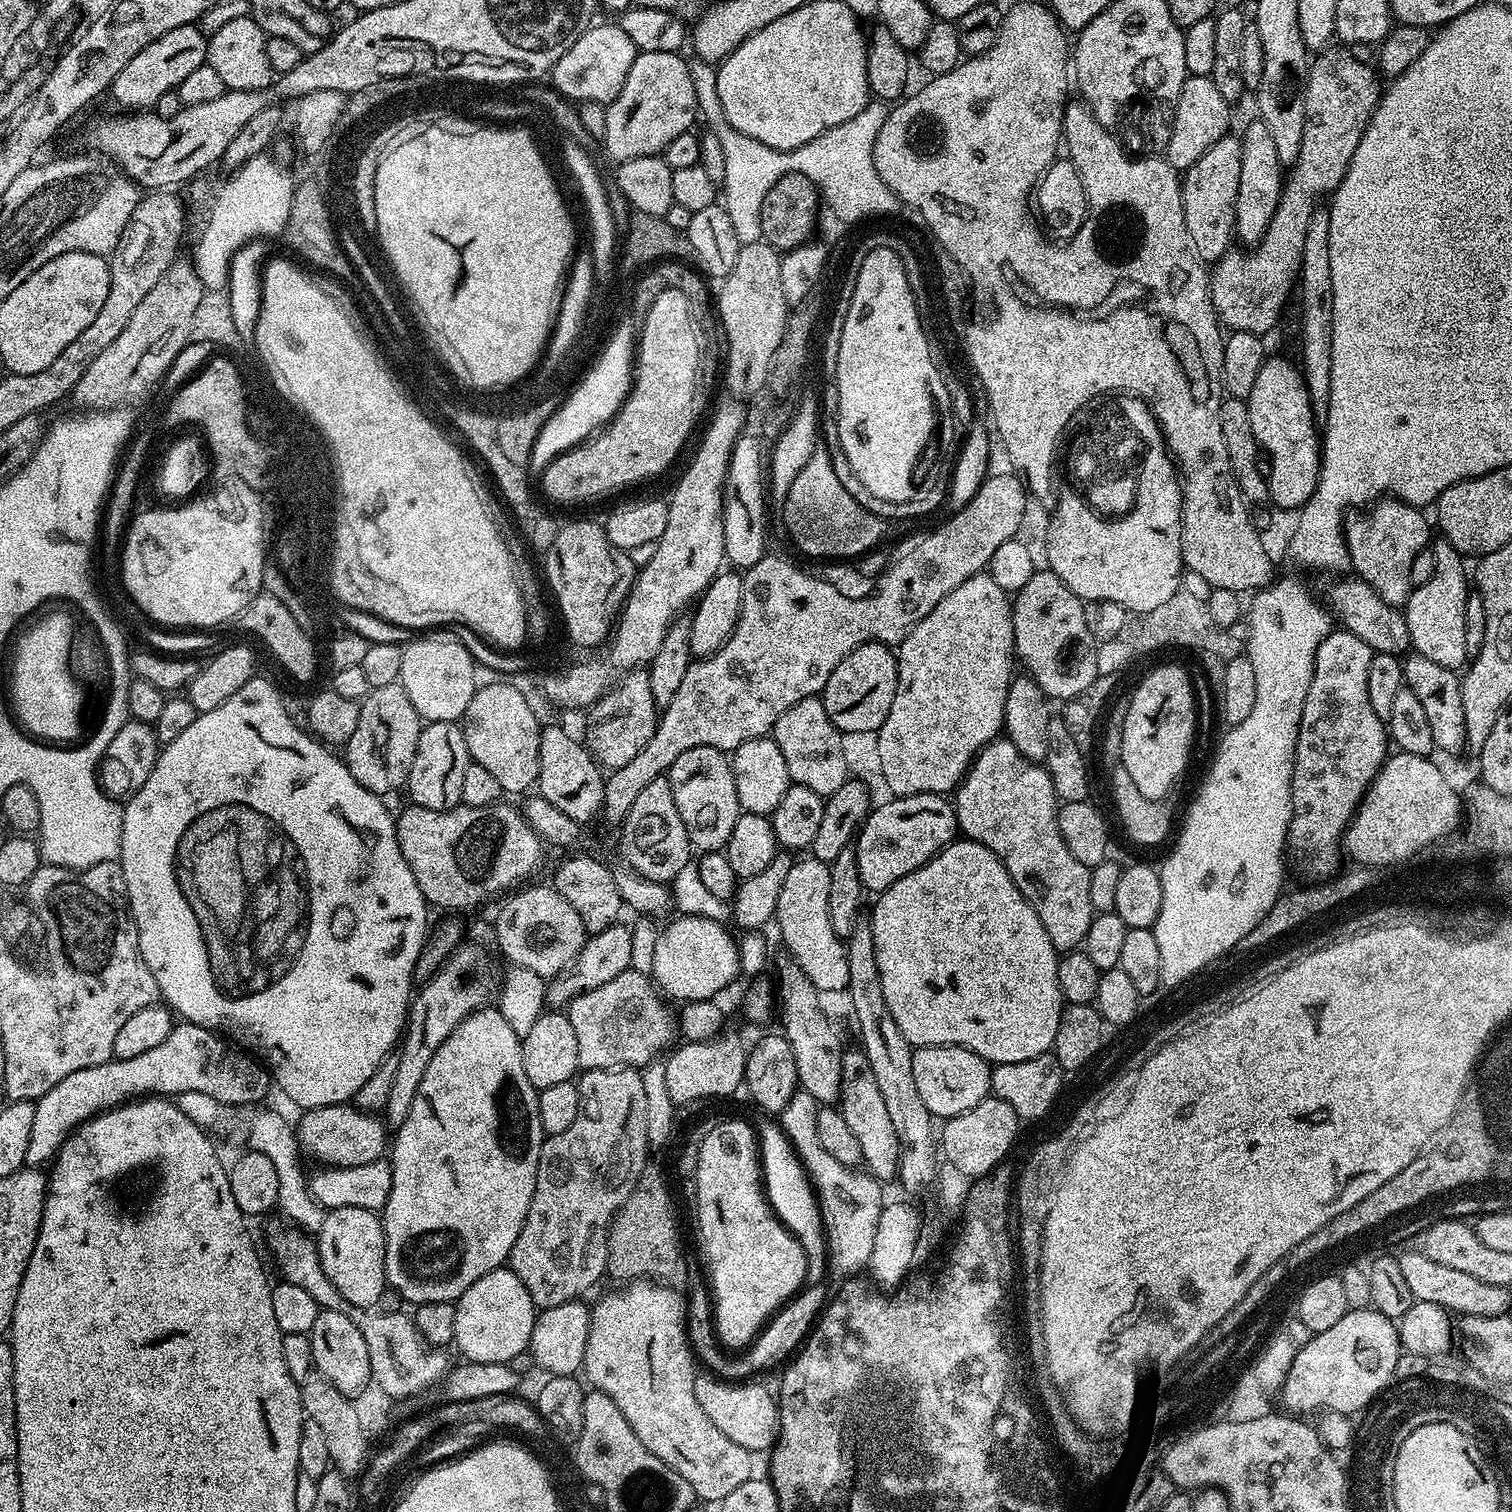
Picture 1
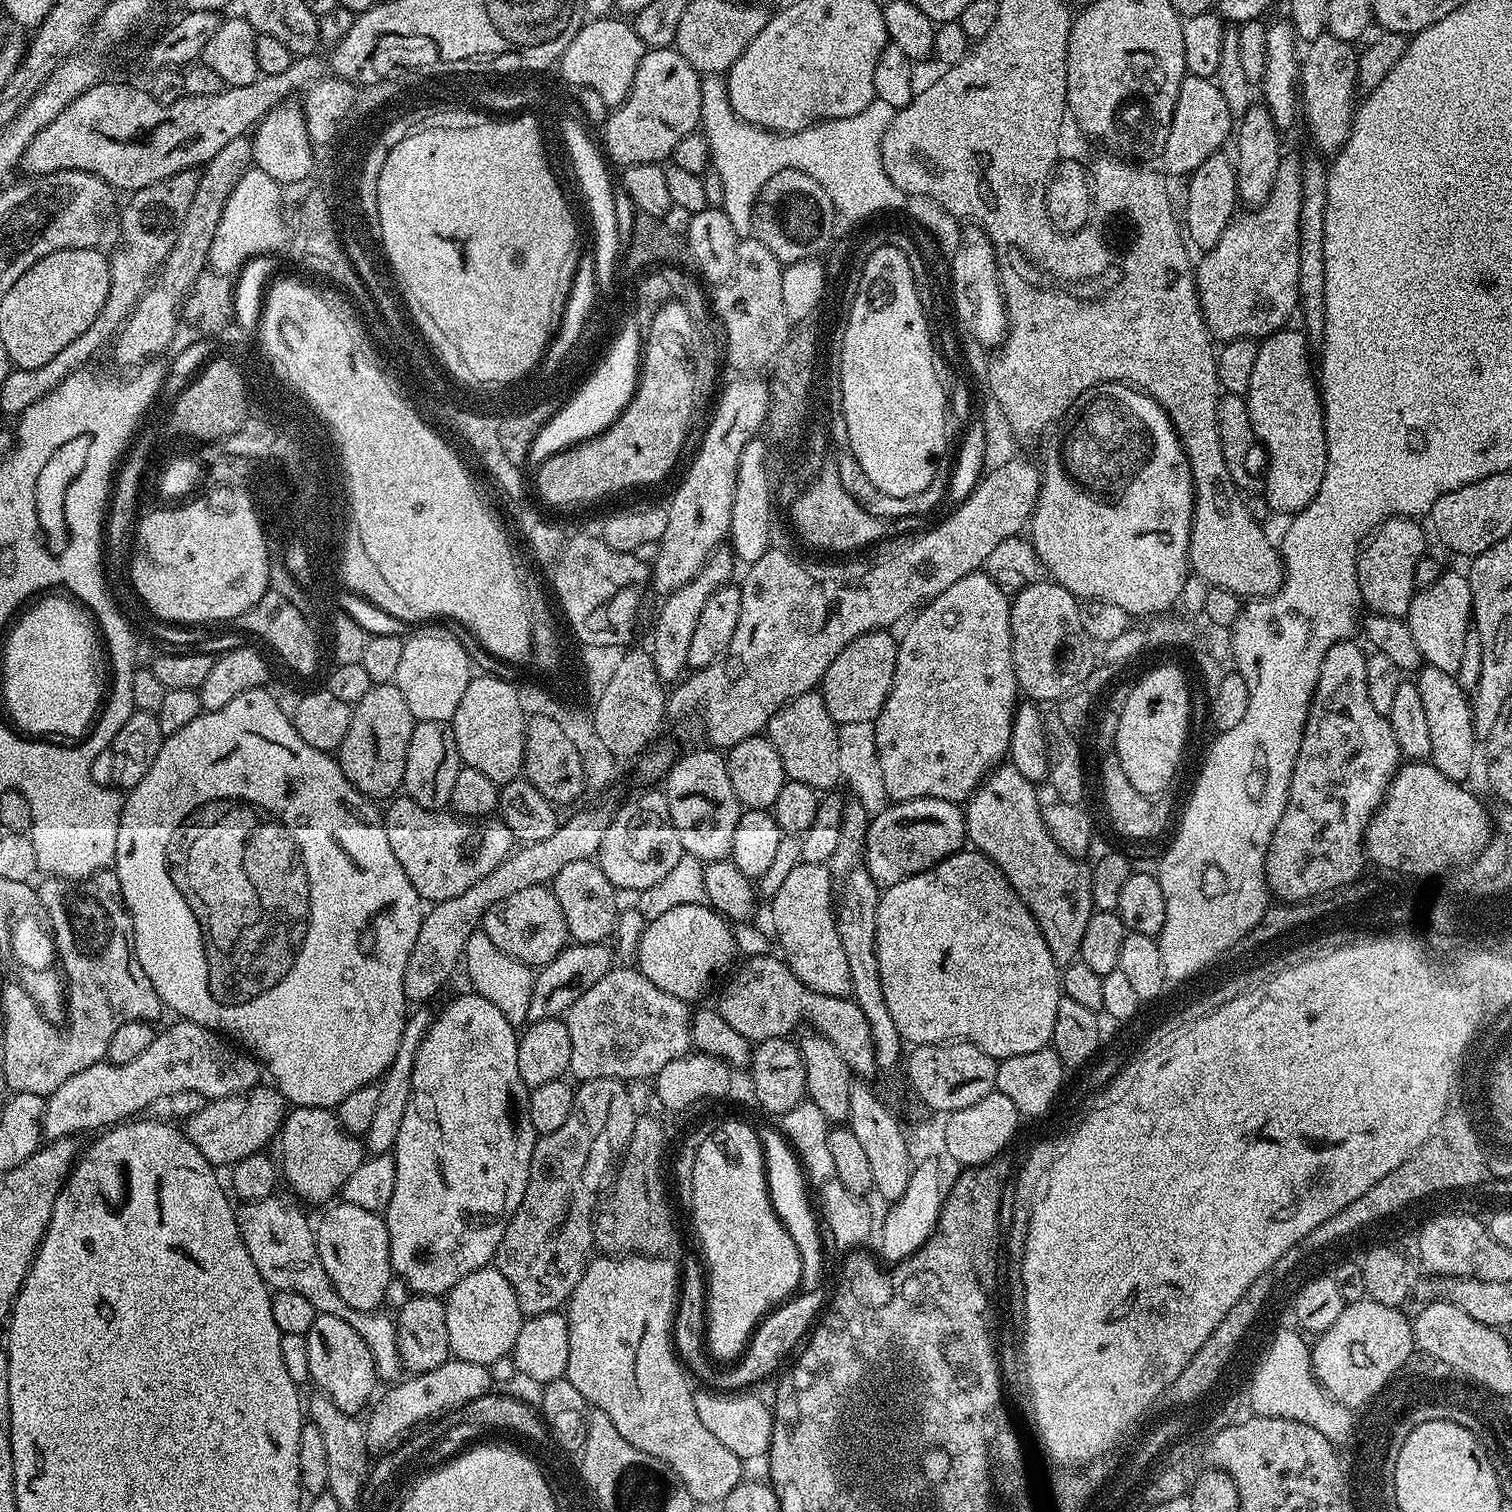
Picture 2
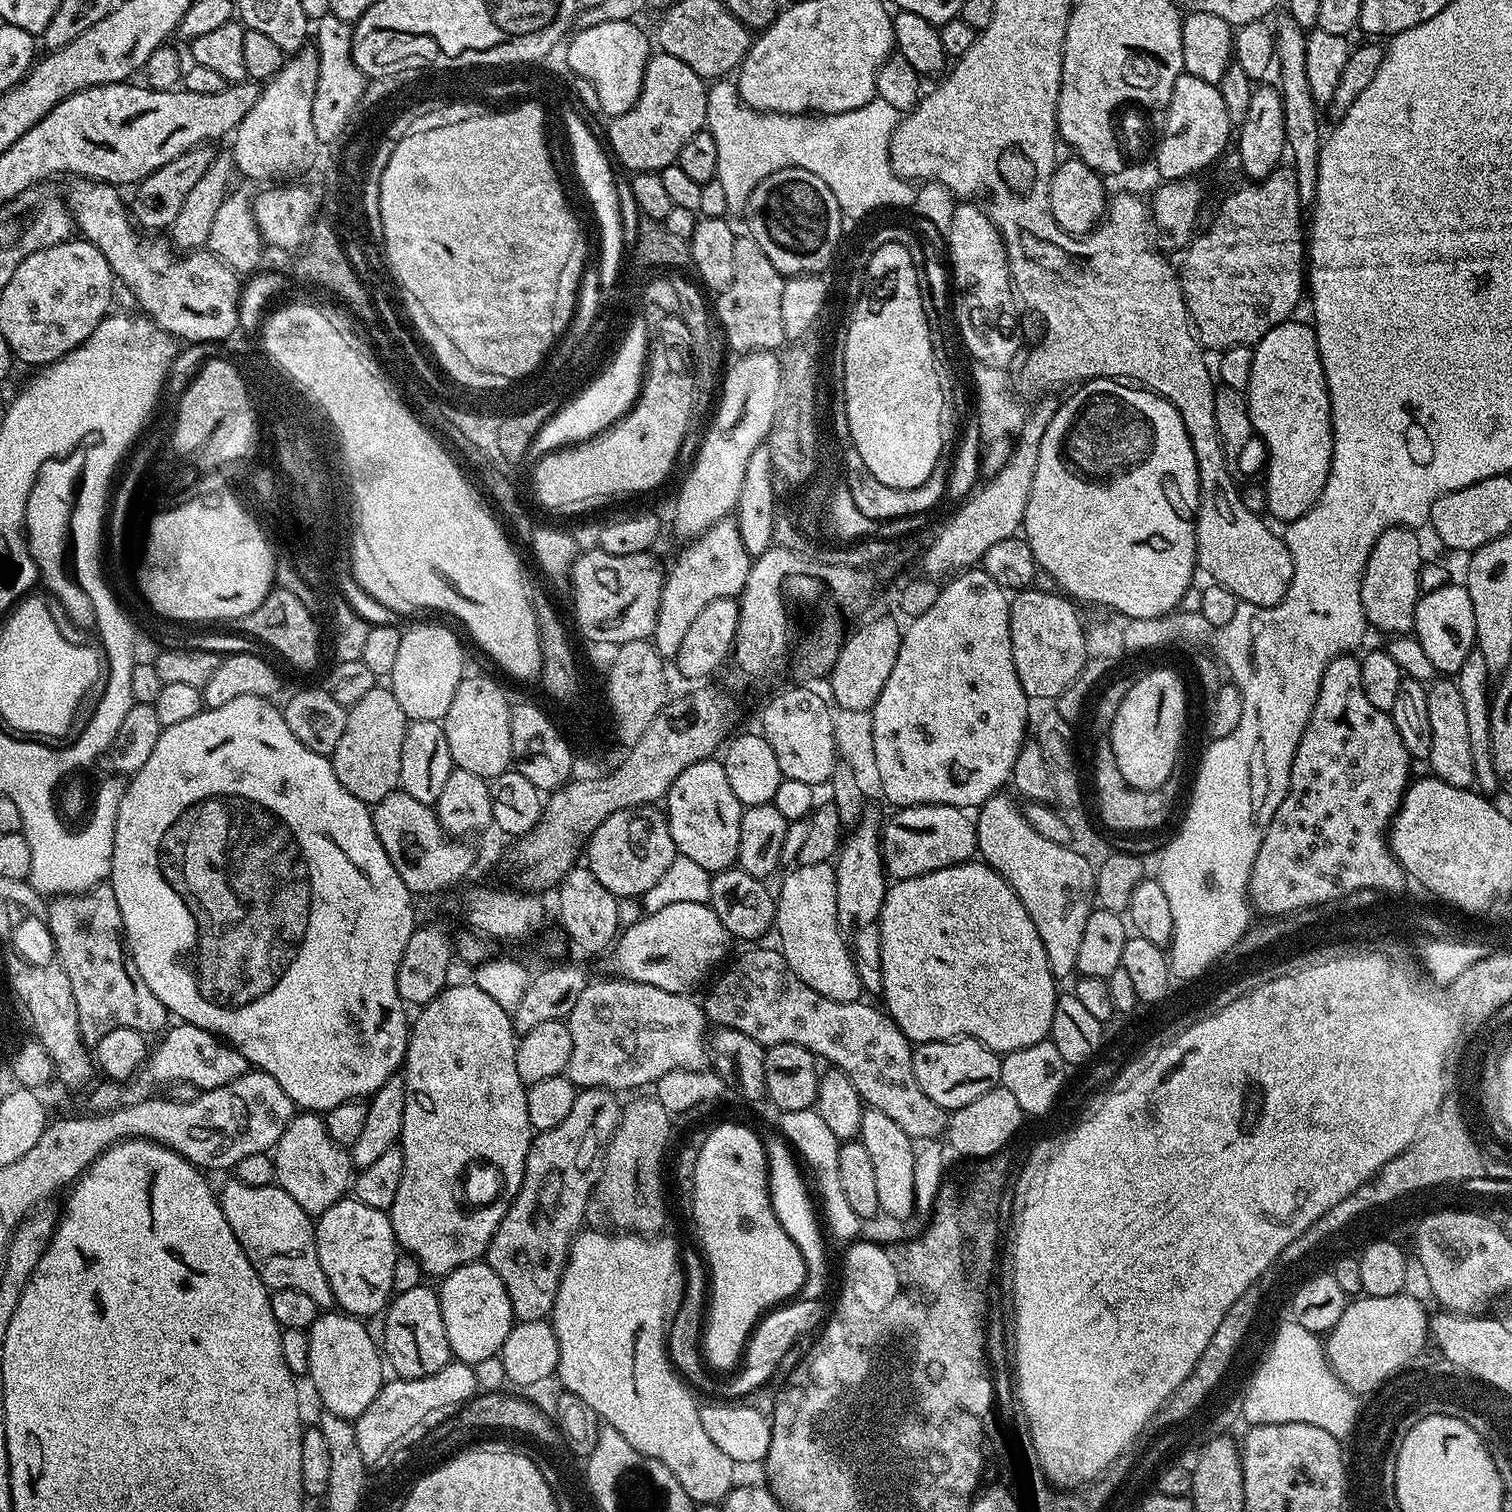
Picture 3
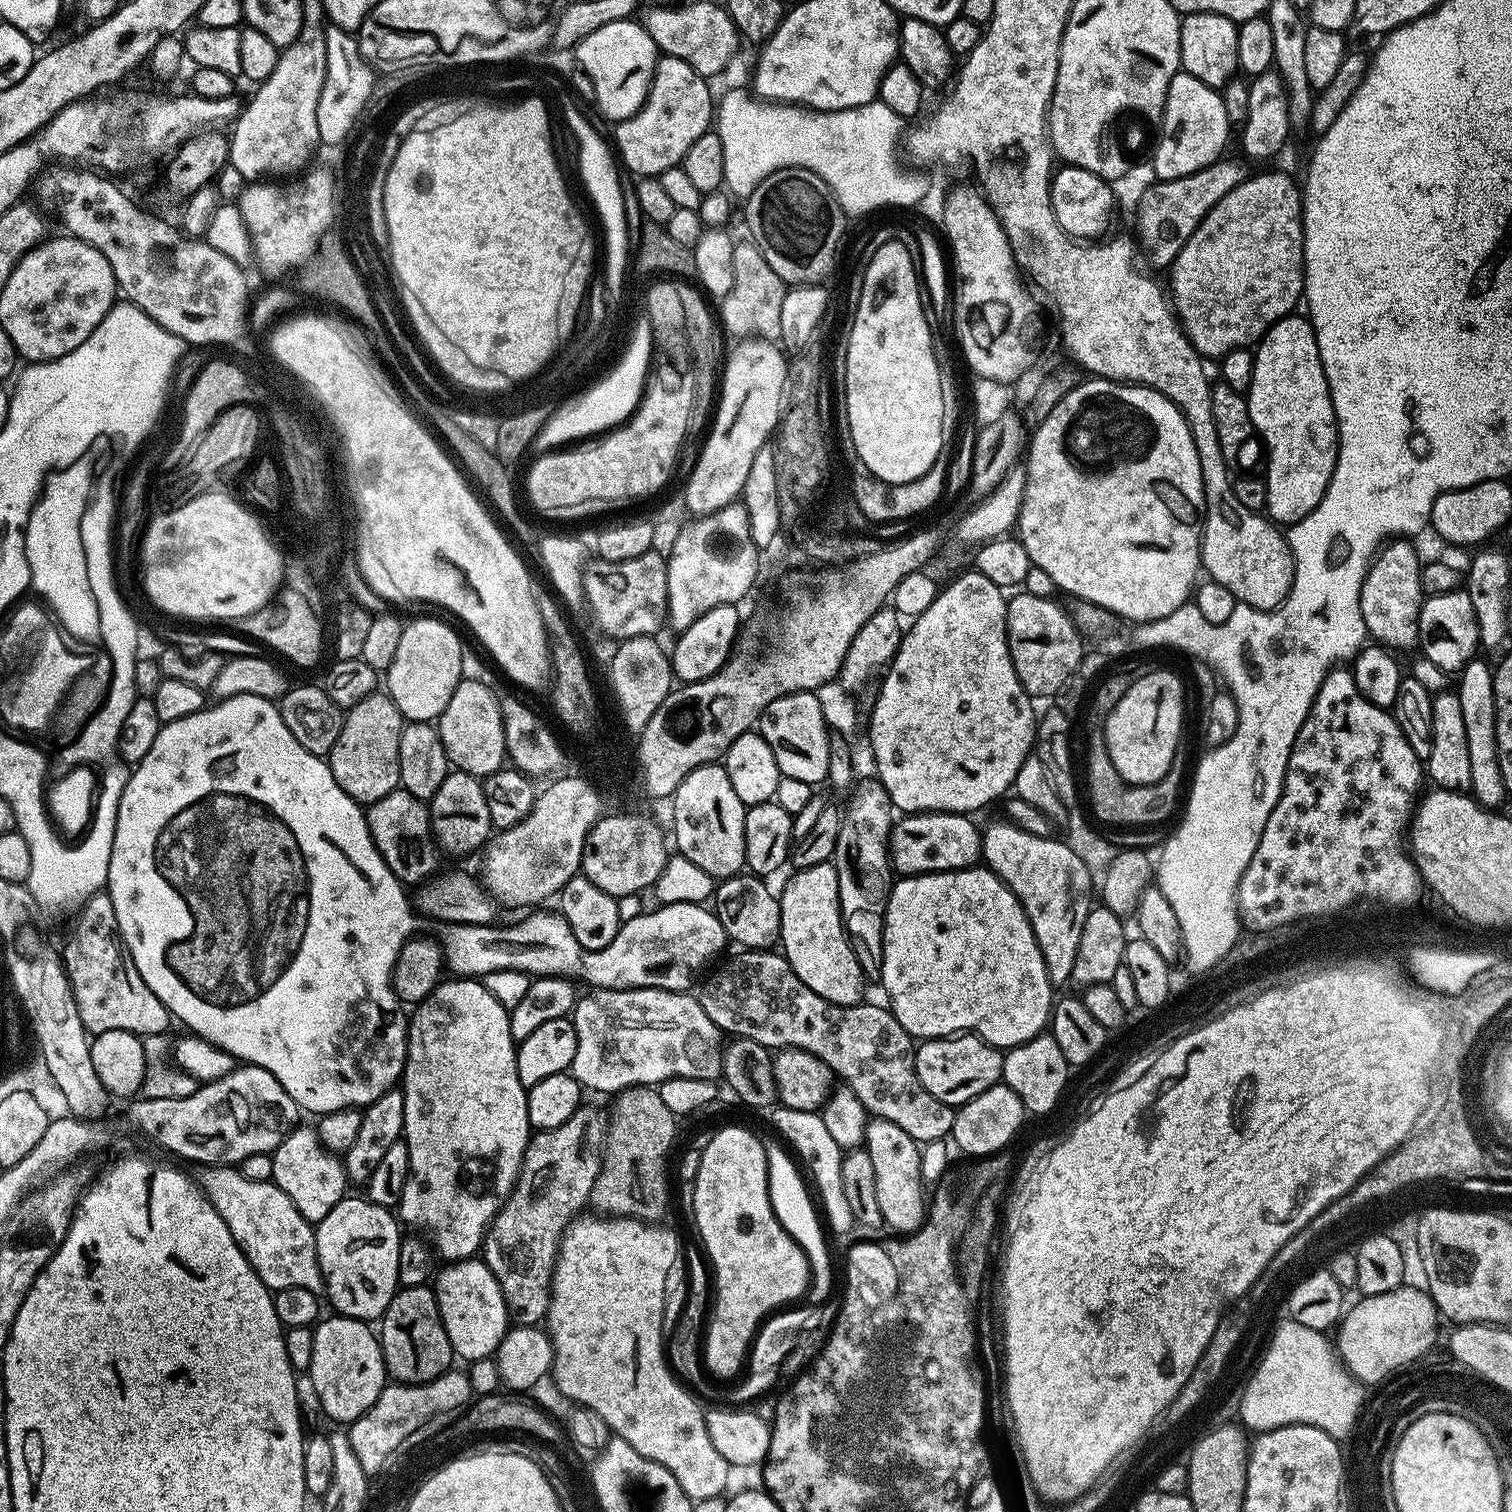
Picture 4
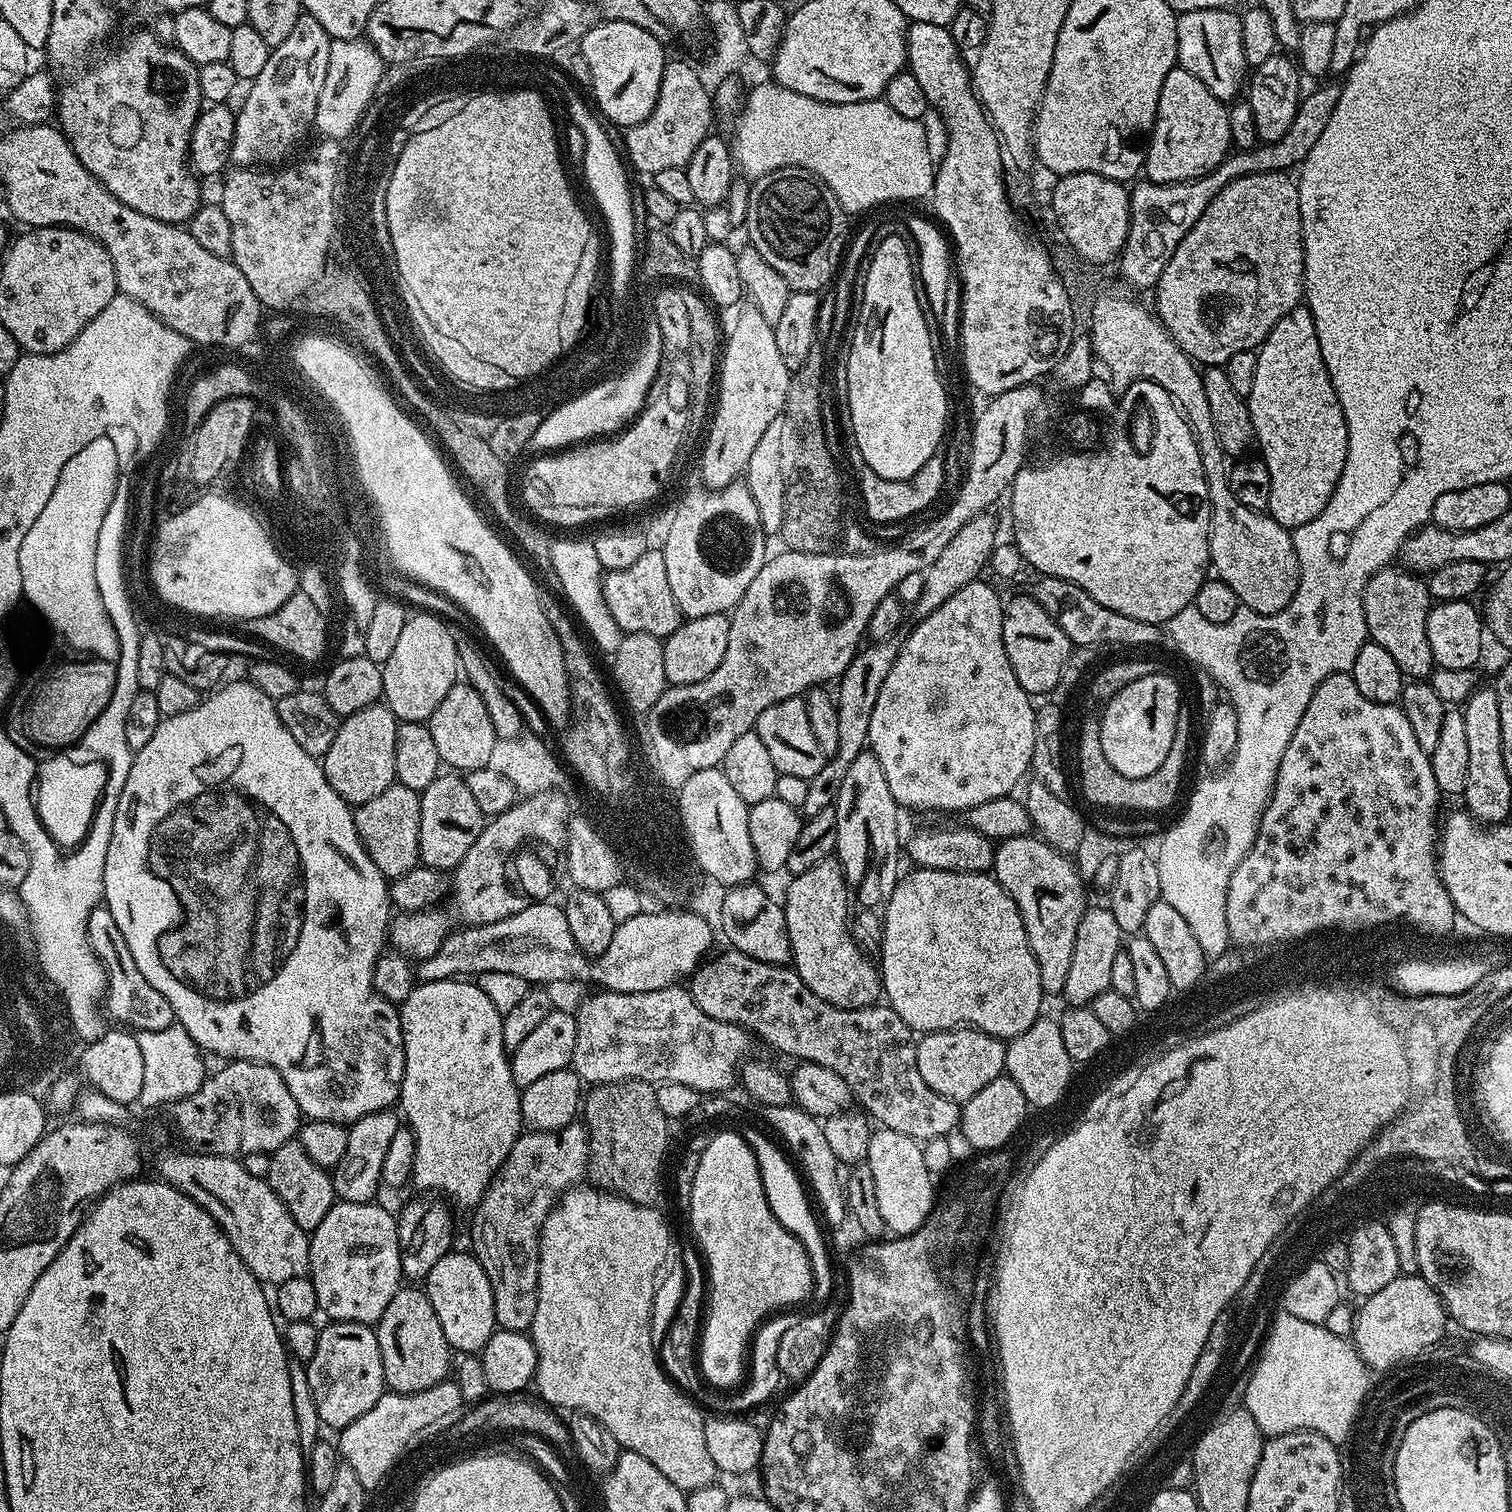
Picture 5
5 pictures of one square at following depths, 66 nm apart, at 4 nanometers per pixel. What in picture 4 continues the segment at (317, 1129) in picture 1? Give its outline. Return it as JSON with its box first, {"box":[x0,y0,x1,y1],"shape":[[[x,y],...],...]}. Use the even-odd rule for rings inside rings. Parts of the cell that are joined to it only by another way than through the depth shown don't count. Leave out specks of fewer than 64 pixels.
{"box":[271,1126,350,1226],"shape":[[[297,1126],[289,1132],[287,1138],[271,1153],[274,1162],[271,1181],[298,1206],[298,1214],[306,1218],[308,1223],[315,1226],[320,1223],[338,1202],[343,1200],[350,1181],[344,1173],[344,1166],[339,1155],[325,1151],[319,1138],[311,1127]]]}

